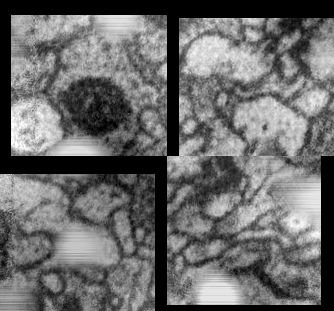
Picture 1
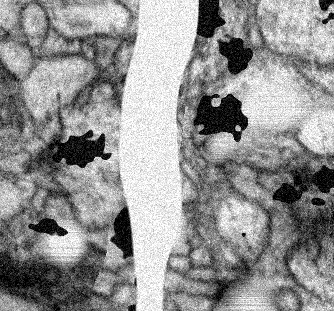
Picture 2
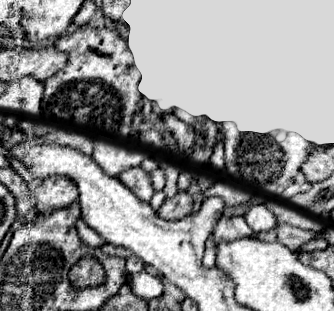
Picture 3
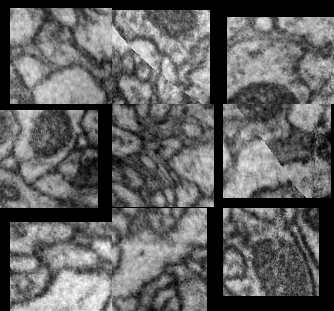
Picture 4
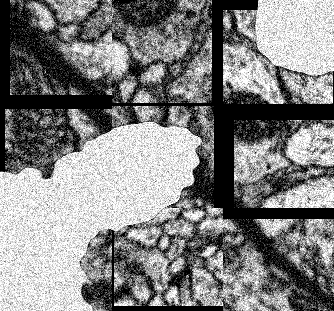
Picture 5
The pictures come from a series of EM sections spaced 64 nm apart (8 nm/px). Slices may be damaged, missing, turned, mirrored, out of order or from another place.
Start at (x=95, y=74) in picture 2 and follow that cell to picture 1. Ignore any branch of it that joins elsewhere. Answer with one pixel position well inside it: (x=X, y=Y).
(x=275, y=134)

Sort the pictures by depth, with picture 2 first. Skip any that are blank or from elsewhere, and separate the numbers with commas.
2, 5, 1, 4, 3

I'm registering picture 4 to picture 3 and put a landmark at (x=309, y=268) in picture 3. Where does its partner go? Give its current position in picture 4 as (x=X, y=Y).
(x=33, y=293)

